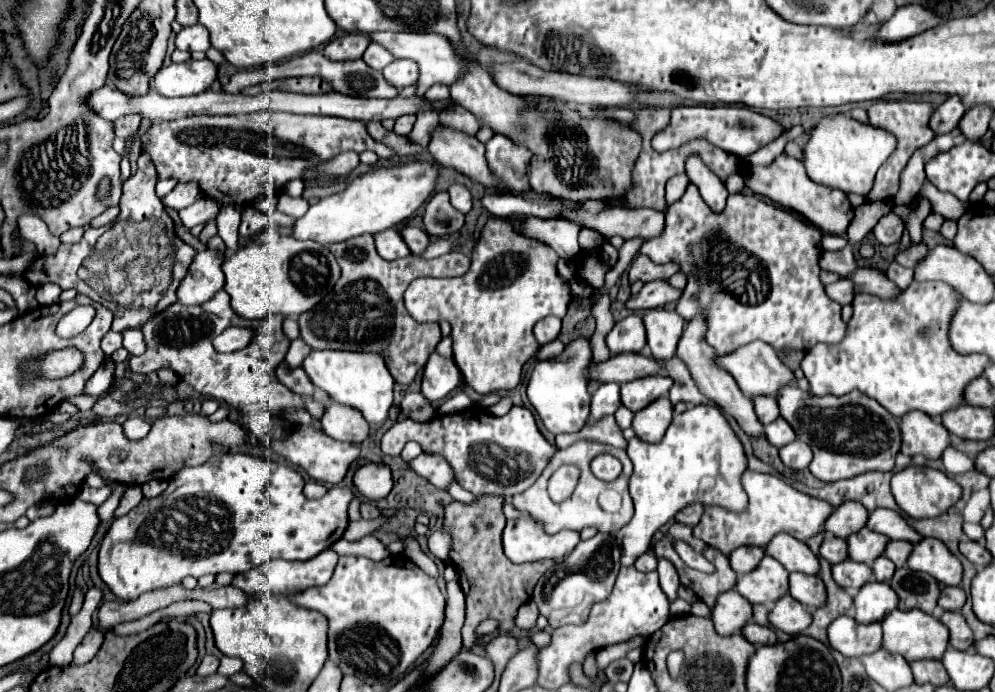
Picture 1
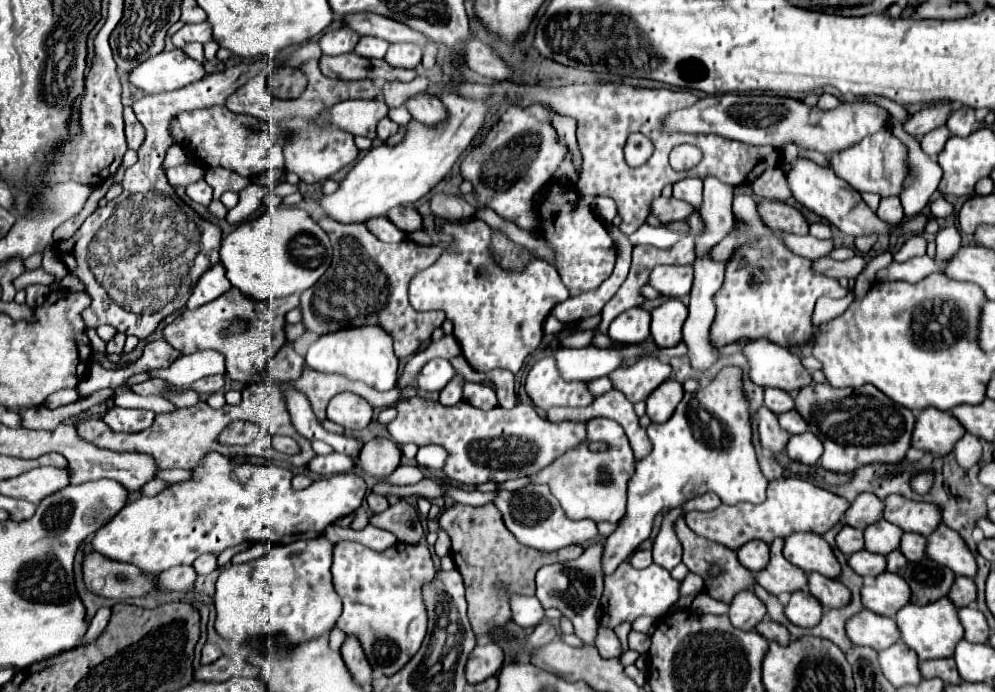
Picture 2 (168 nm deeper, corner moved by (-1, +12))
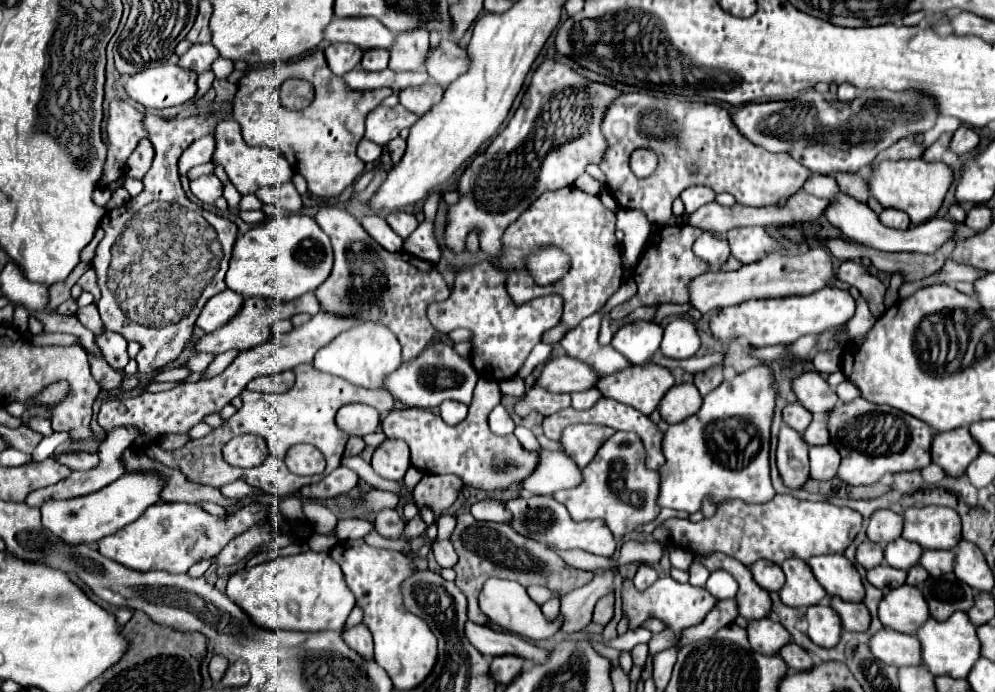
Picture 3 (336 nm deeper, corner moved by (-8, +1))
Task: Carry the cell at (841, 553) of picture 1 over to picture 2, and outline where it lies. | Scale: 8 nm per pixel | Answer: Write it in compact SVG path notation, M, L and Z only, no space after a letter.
M843 526L841 532L835 536L835 542L837 542L837 548L845 556L849 556L863 548L863 532L857 528L851 528L851 526Z

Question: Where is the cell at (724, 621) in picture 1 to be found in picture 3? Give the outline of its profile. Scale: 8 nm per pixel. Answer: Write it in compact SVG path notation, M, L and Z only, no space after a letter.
M770 617L750 621L746 631L752 649L762 655L776 655L780 647L784 647L790 641L788 631L778 621L772 621Z

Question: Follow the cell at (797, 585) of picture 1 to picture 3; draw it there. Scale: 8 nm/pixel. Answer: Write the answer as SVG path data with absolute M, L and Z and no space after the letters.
M832 597L830 607L840 615L842 627L846 631L860 633L860 631L866 631L870 627L870 613L864 607L864 603L848 603L848 601Z

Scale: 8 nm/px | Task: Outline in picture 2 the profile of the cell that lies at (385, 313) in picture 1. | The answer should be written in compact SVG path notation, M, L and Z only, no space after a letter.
M321 216L319 224L331 240L333 262L331 262L329 270L325 272L325 276L321 276L321 280L315 286L311 286L309 290L305 290L301 294L299 308L303 312L303 326L317 336L337 332L343 328L367 326L367 324L381 326L385 332L391 334L397 358L413 356L419 350L419 346L431 338L433 330L443 324L445 314L443 312L417 312L417 310L413 310L407 300L407 286L409 286L409 280L417 272L421 272L423 268L429 268L445 252L445 248L443 246L421 246L421 244L415 244L413 240L387 244L387 242L377 240L365 224L339 224L327 216Z

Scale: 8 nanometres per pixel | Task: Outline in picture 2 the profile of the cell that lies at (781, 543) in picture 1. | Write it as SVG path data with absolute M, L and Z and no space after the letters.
M793 532L785 538L783 556L805 572L819 572L827 578L837 578L841 568L831 546L813 532Z

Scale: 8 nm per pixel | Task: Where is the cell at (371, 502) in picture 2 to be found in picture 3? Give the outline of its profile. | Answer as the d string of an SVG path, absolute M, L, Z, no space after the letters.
M382 509L374 521L374 529L386 539L400 539L404 525L406 521L400 517L396 509Z

